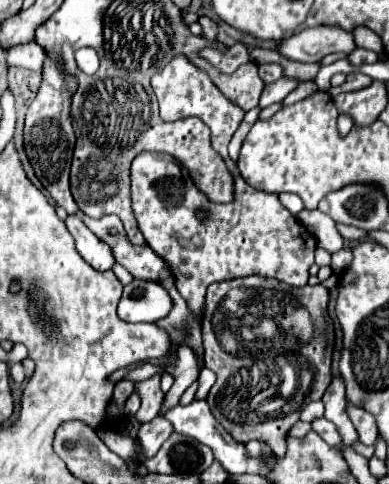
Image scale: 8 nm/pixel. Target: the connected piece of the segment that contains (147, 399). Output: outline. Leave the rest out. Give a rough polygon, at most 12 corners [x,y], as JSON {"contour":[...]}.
{"contour":[[160,375],[138,381],[142,407],[136,419],[152,421],[158,415],[164,399]]}

